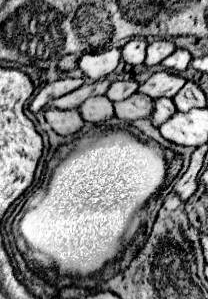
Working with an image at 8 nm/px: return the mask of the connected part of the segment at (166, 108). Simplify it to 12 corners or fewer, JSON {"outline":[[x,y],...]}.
{"outline":[[168,97],[154,101],[150,119],[158,127],[176,113],[174,101]]}

